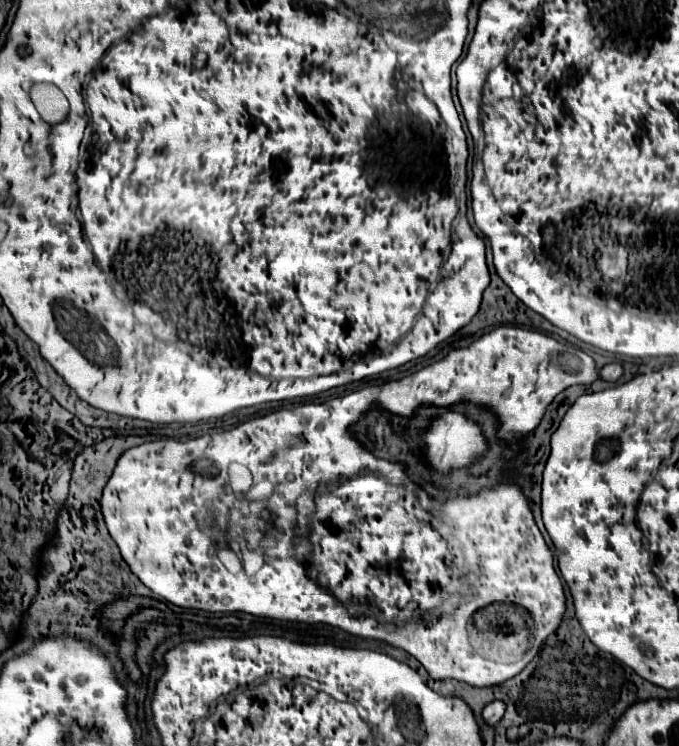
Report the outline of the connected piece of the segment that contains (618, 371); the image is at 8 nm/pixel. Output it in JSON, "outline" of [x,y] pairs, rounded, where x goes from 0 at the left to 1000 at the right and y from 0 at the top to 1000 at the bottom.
{"outline":[[[897,487],[885,495],[885,508],[897,511],[897,513],[906,513],[915,503],[918,503],[918,492],[909,489],[909,487]]]}

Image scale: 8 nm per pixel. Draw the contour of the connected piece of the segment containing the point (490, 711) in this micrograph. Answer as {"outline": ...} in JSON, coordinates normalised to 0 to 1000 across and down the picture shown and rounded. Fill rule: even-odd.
{"outline":[[[729,937],[729,940],[723,940],[723,942],[711,950],[711,961],[714,961],[714,966],[717,966],[720,972],[729,972],[729,969],[741,961],[744,950],[747,950],[747,945],[744,945],[741,940]]]}

